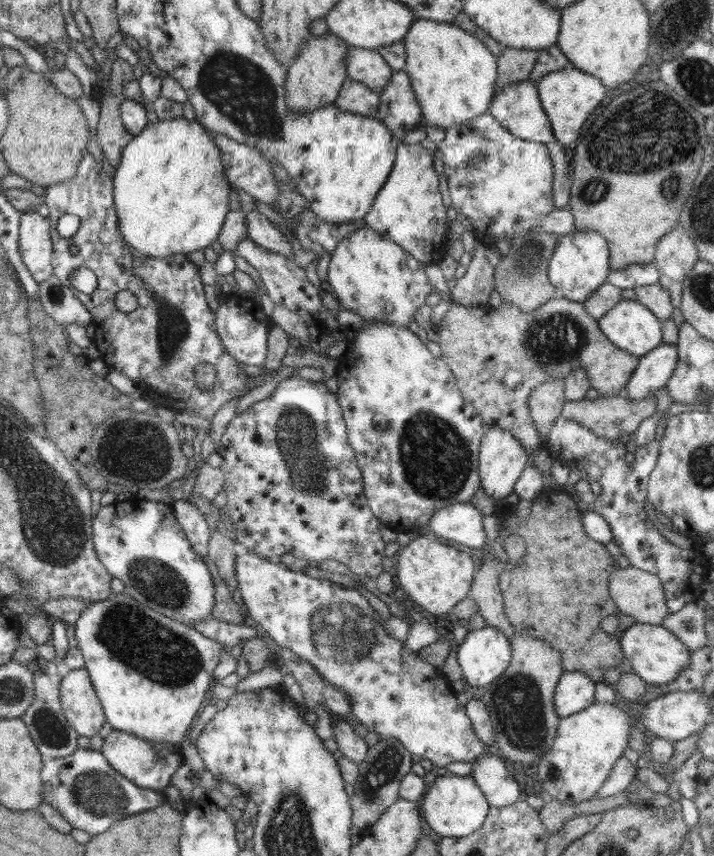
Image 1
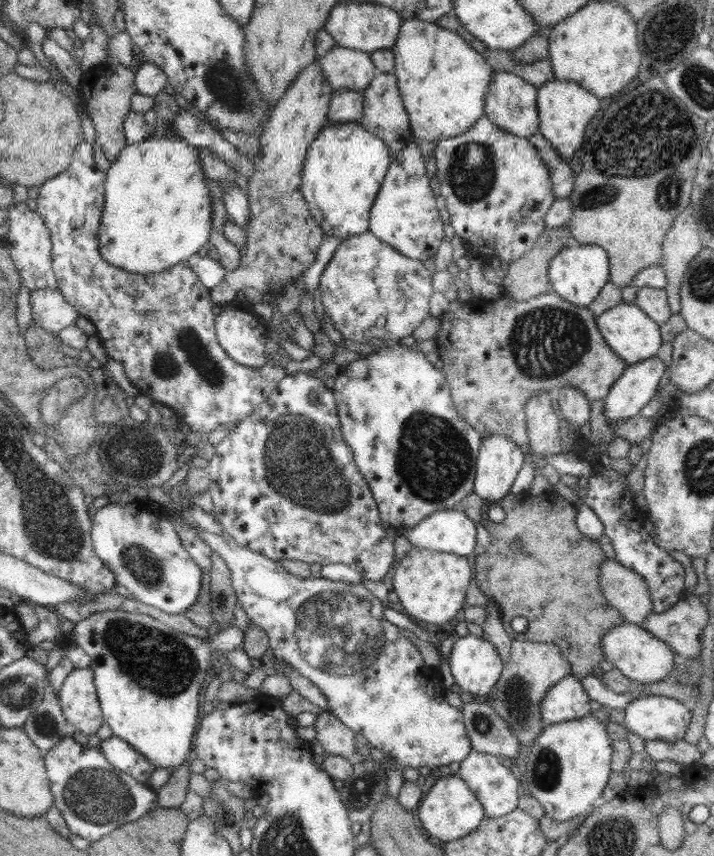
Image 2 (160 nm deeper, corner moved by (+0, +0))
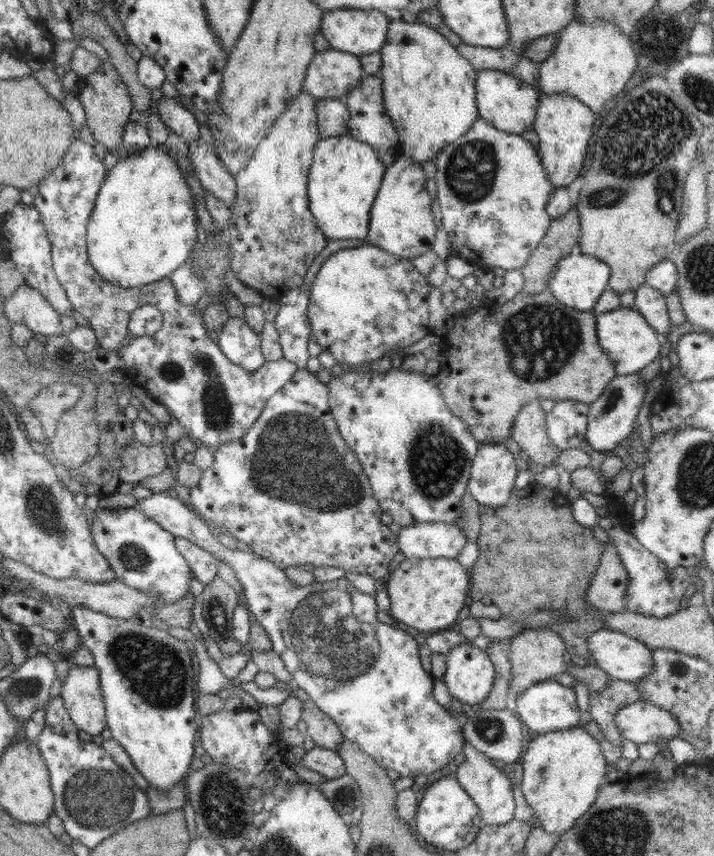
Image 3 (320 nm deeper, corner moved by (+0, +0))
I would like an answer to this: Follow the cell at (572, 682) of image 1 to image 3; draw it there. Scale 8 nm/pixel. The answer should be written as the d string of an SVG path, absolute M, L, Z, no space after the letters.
M554 680L534 683L516 697L515 713L534 734L544 734L553 730L570 729L578 724L580 711L576 705L576 695L570 686Z

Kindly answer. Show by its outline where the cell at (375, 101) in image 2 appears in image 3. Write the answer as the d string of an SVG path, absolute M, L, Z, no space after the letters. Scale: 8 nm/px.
M364 75L360 84L352 92L344 96L343 100L348 111L350 111L350 122L348 122L348 134L352 138L359 139L374 147L377 157L387 166L392 164L401 154L399 136L392 125L392 120L388 117L388 111L384 106L384 81L374 75Z

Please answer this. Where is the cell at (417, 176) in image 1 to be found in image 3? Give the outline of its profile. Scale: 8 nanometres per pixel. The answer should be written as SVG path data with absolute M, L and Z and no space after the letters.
M400 154L397 159L385 167L381 188L369 212L369 231L367 240L394 256L411 259L432 250L437 226L432 216L432 198L427 192L427 180L422 163Z

